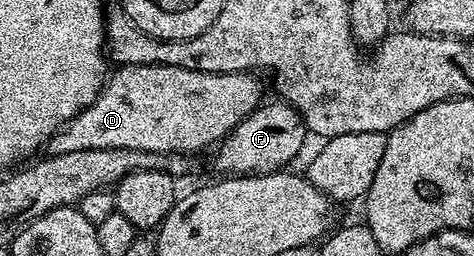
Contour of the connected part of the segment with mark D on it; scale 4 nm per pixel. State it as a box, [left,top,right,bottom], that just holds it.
[45,64,264,155]

